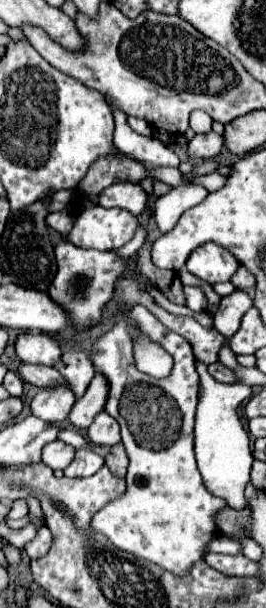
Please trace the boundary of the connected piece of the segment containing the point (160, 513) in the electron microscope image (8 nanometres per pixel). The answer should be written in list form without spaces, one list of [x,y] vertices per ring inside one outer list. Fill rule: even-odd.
[[[135,305],[109,333],[93,343],[89,357],[95,371],[107,379],[109,395],[105,411],[121,425],[121,441],[129,457],[127,493],[103,507],[91,519],[89,529],[105,535],[117,549],[137,559],[155,563],[173,575],[187,575],[205,557],[207,545],[219,537],[215,515],[227,507],[225,499],[215,497],[203,485],[193,455],[193,417],[199,393],[193,347],[179,333],[165,329],[143,305]],[[135,325],[149,341],[159,343],[167,353],[175,353],[175,367],[169,377],[155,379],[137,369],[131,335]],[[123,391],[125,407],[119,407]],[[119,521],[127,527],[137,527],[137,533],[131,539],[121,539],[121,531],[115,529]]]

